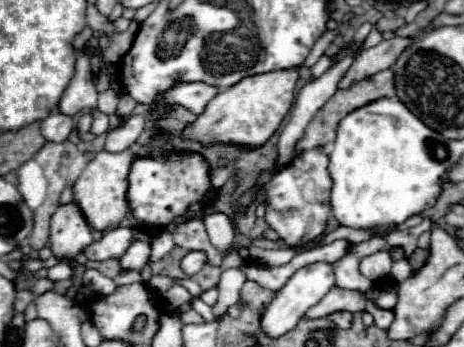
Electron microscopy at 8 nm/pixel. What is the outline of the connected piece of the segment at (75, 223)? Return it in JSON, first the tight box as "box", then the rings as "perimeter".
{"box":[51,202,91,260],"perimeter":[[[71,202],[59,206],[51,218],[51,252],[59,260],[71,260],[89,244],[91,228],[87,226],[81,210]]]}

